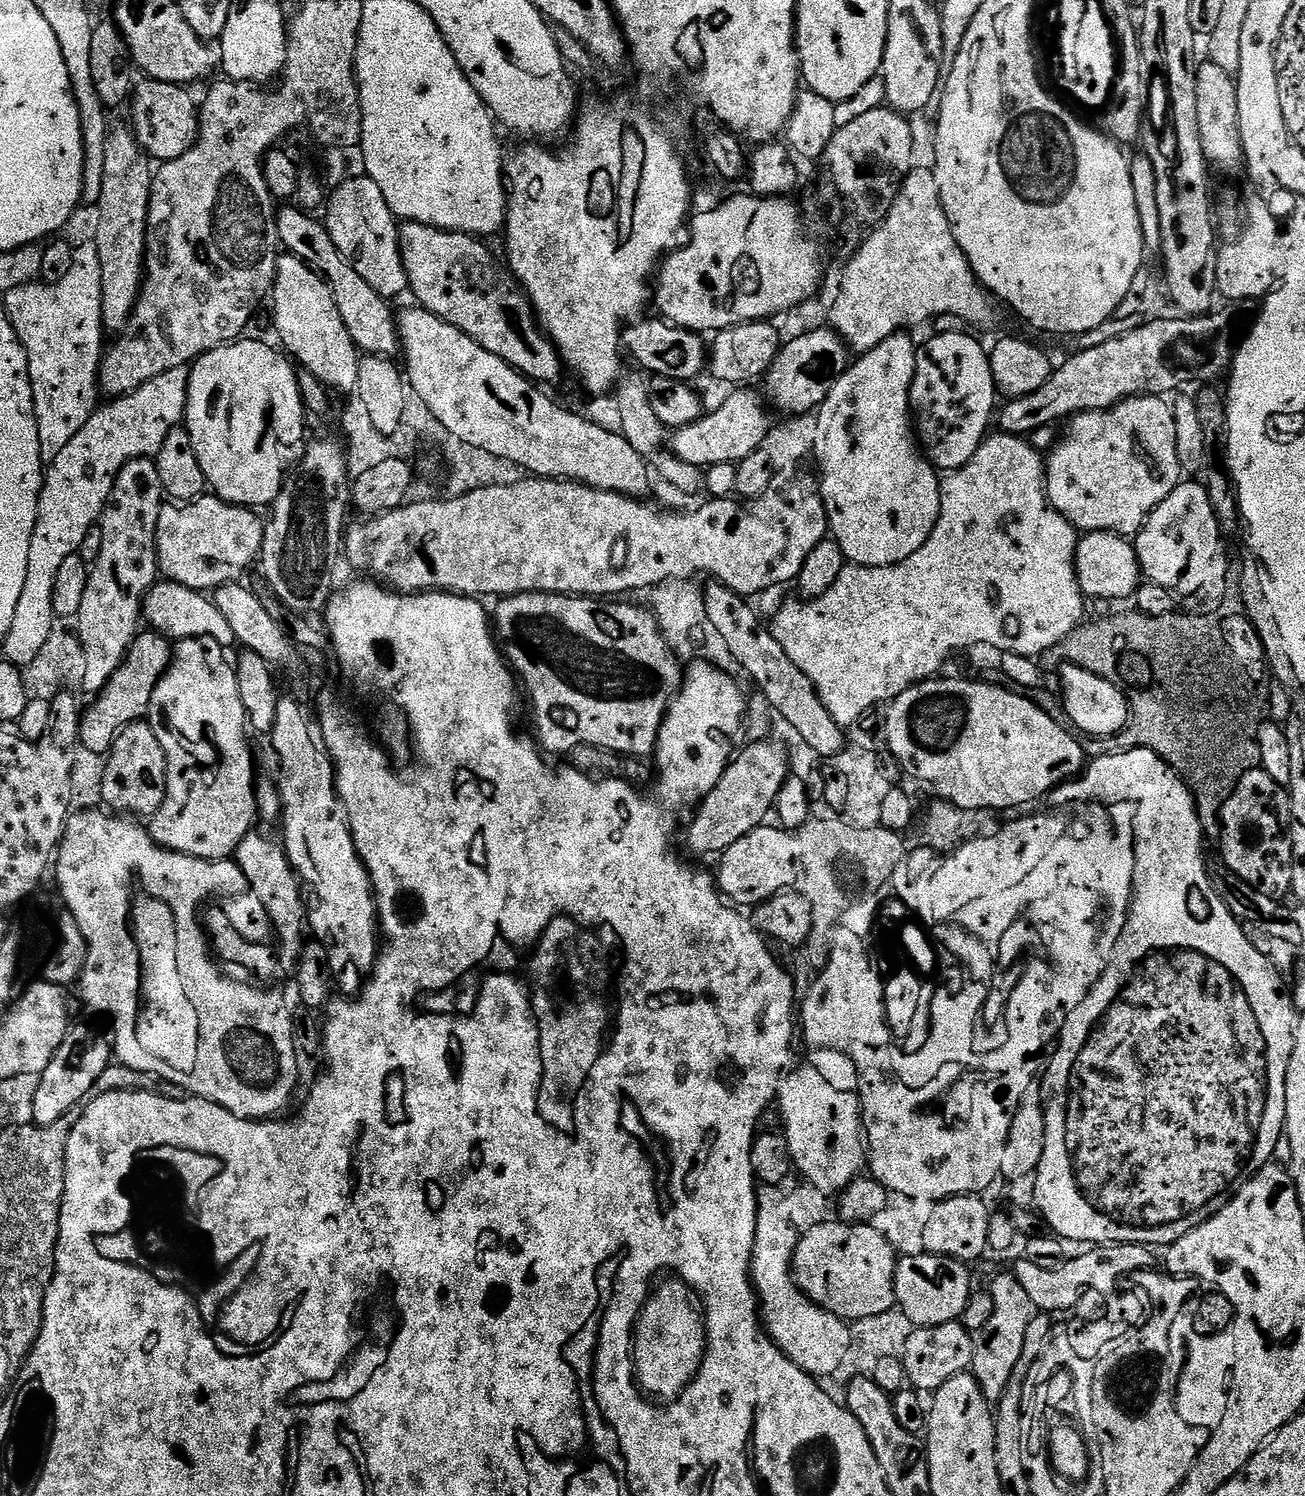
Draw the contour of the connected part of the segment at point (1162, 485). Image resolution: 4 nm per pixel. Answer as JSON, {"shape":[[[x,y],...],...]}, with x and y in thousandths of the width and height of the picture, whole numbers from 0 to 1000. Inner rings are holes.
{"shape":[[[866,265],[843,275],[823,277],[817,284],[818,289],[811,292],[809,298],[802,305],[802,331],[804,338],[828,356],[870,356],[879,345],[906,323],[903,298],[900,297],[900,277],[894,267]]]}

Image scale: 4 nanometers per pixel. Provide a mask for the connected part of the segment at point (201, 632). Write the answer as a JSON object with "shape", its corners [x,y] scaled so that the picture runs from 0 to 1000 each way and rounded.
{"shape":[[[131,389],[117,390],[116,394],[110,398],[109,414],[116,422],[120,422],[130,429],[161,426],[173,434],[181,430],[179,421],[176,421],[176,416],[170,413],[170,408],[167,408],[165,400],[160,400],[157,396],[151,396],[149,393],[143,393],[139,390]]]}

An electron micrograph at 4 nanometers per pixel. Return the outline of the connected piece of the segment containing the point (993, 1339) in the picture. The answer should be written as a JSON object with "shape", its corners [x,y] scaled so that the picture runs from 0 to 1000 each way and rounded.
{"shape":[[[778,852],[762,854],[759,863],[762,877],[759,878],[759,884],[756,884],[753,889],[747,891],[748,899],[743,919],[749,924],[755,935],[764,937],[768,934],[777,918],[777,913],[780,913],[780,908],[783,908],[786,892],[791,886],[792,875],[789,870],[789,865],[783,862],[783,857],[780,857]]]}

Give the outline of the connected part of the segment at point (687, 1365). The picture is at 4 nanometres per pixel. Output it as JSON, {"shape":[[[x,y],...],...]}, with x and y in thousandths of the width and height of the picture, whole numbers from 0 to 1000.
{"shape":[[[520,854],[510,856],[512,856],[507,861],[499,862],[487,880],[484,894],[484,914],[488,926],[494,934],[503,937],[521,935],[539,909],[541,898],[539,880],[527,859]]]}

